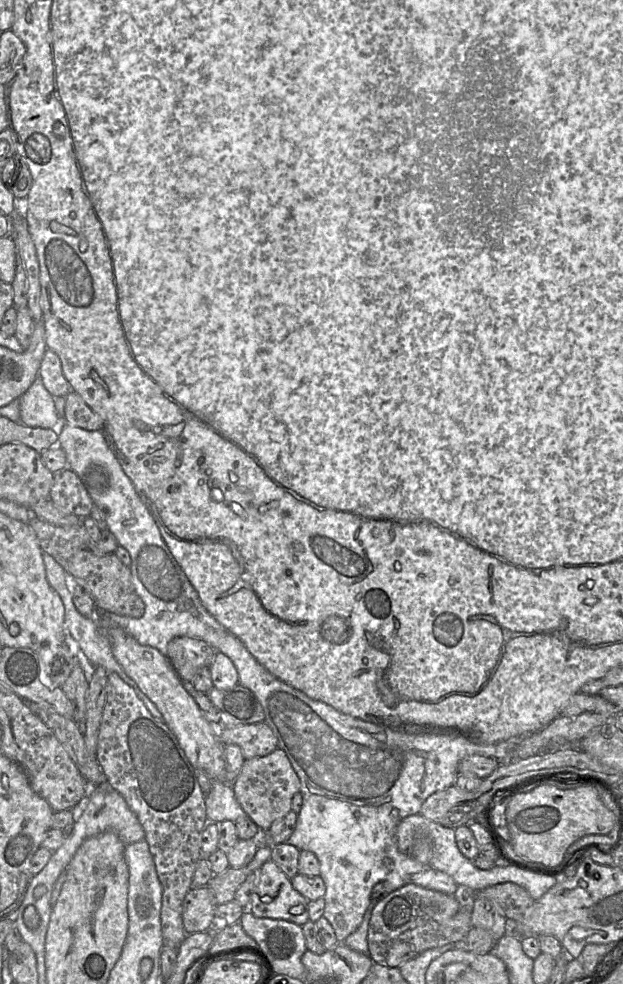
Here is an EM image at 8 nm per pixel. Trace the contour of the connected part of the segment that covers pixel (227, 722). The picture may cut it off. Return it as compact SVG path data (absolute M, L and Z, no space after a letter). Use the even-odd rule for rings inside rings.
M240 684L229 690L213 686L206 695L218 709L219 723L224 728L265 721L265 713L256 696Z

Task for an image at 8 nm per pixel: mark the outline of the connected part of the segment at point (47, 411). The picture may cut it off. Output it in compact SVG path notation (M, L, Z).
M40 375L19 398L20 418L29 427L55 428L58 414L54 397L45 388Z

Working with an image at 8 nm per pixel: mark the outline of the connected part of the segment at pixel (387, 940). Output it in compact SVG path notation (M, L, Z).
M407 884L375 903L368 926L369 957L373 963L399 968L403 963L426 950L464 939L472 927L471 912L461 908L454 895L429 890L415 884Z

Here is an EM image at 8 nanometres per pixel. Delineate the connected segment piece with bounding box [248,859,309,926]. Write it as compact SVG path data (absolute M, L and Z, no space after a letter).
M270 859L259 869L259 884L248 910L258 918L281 919L303 926L309 921L308 903Z

